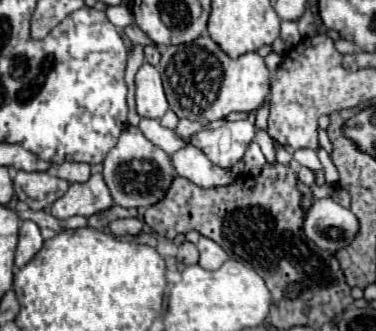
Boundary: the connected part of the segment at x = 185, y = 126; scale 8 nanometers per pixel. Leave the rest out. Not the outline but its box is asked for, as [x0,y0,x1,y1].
[177,120,215,140]

